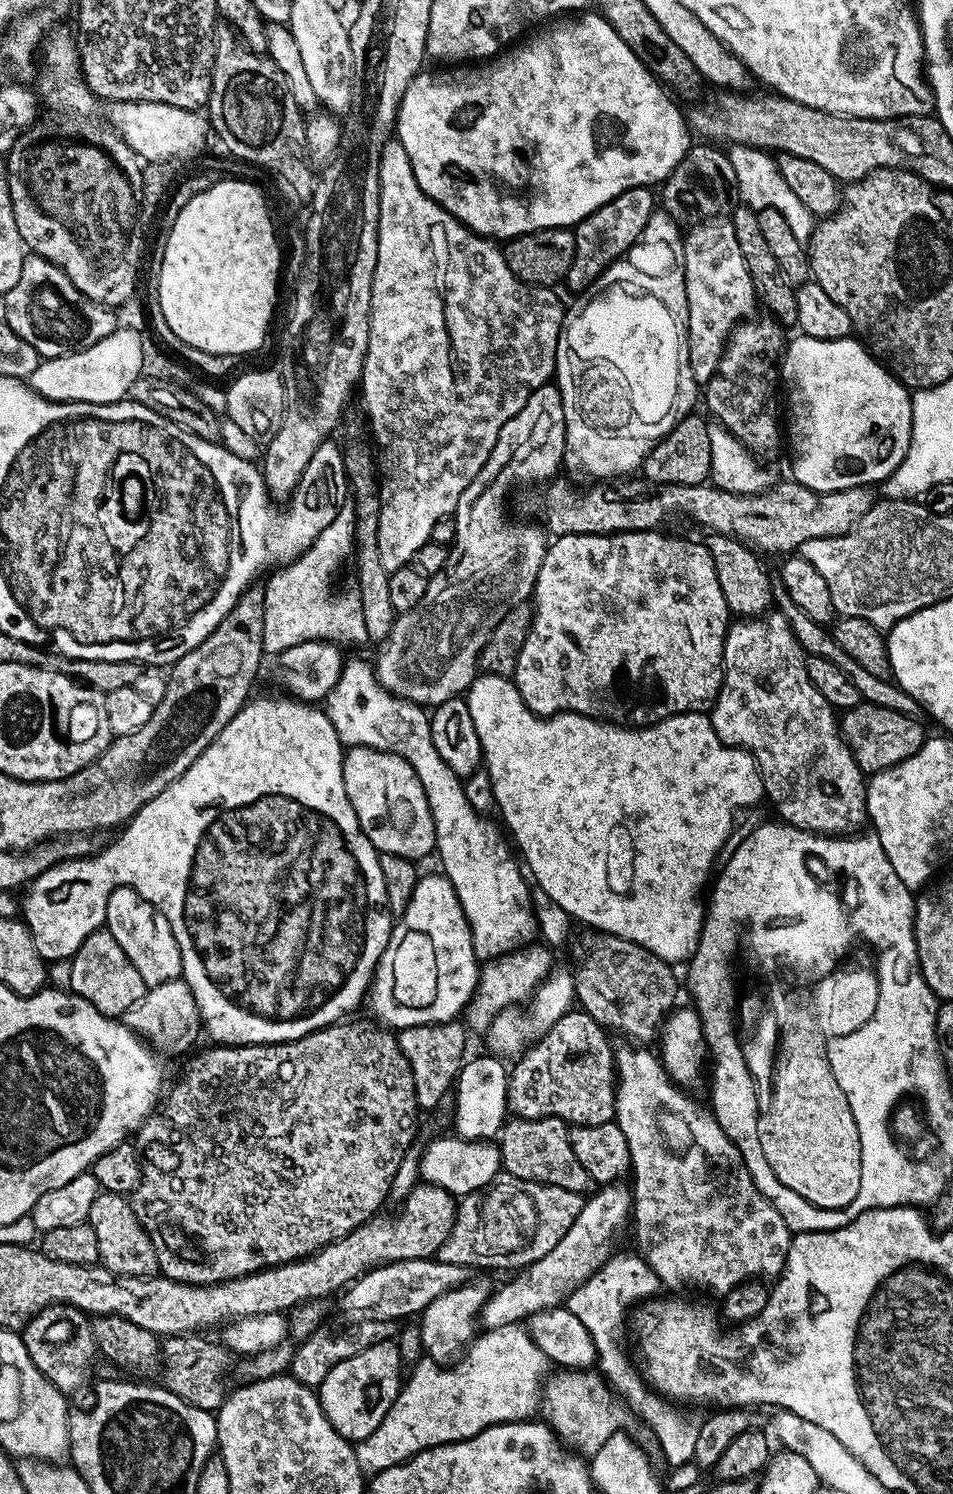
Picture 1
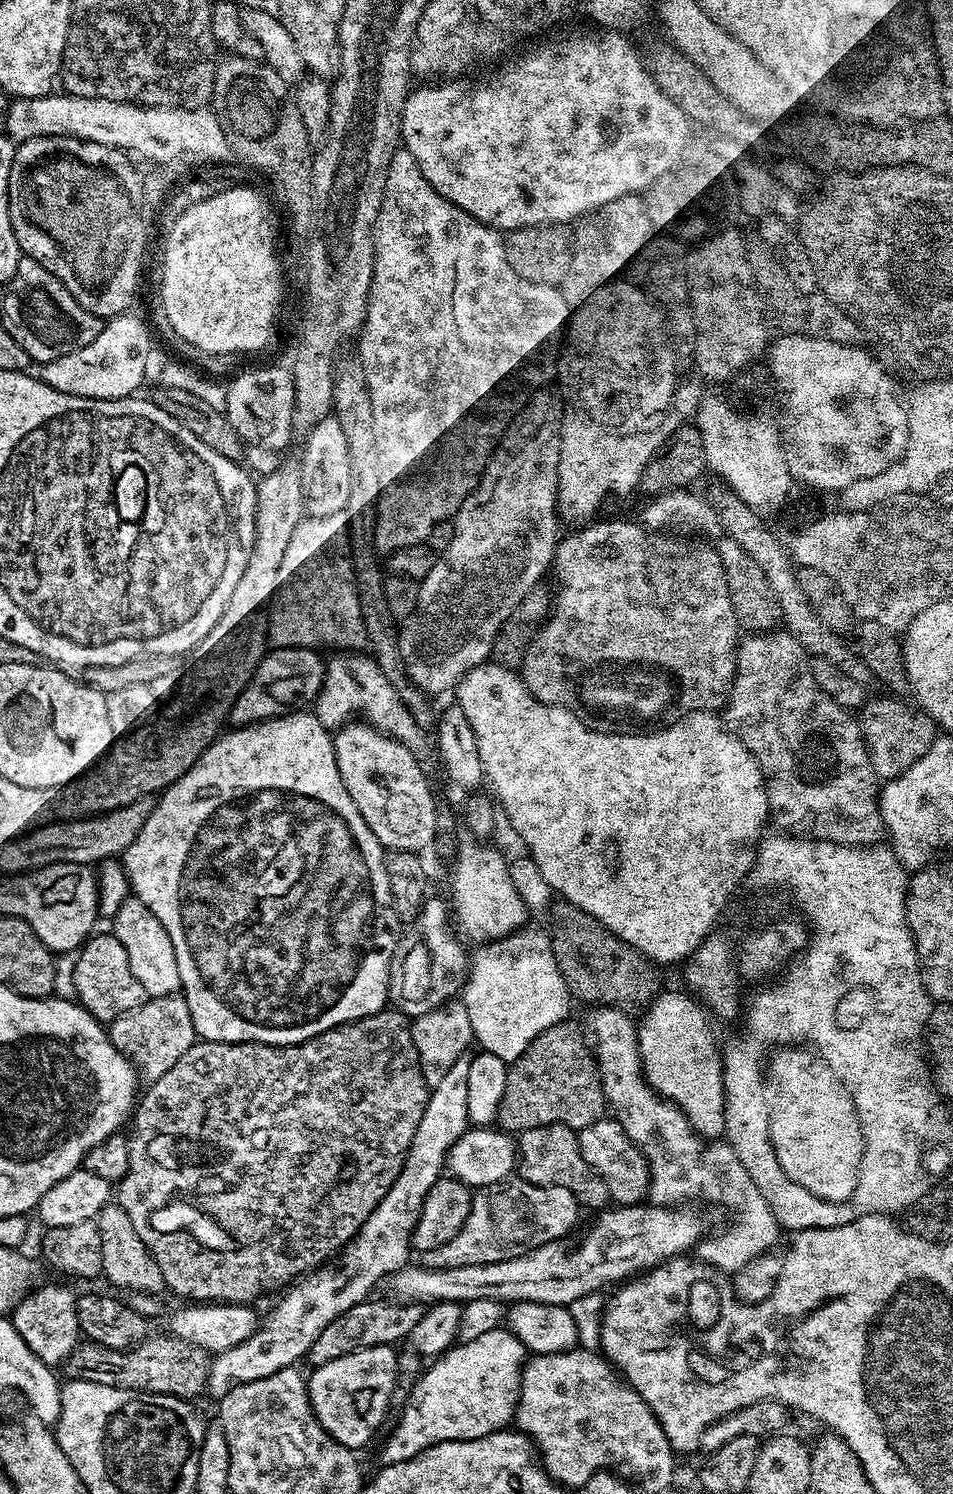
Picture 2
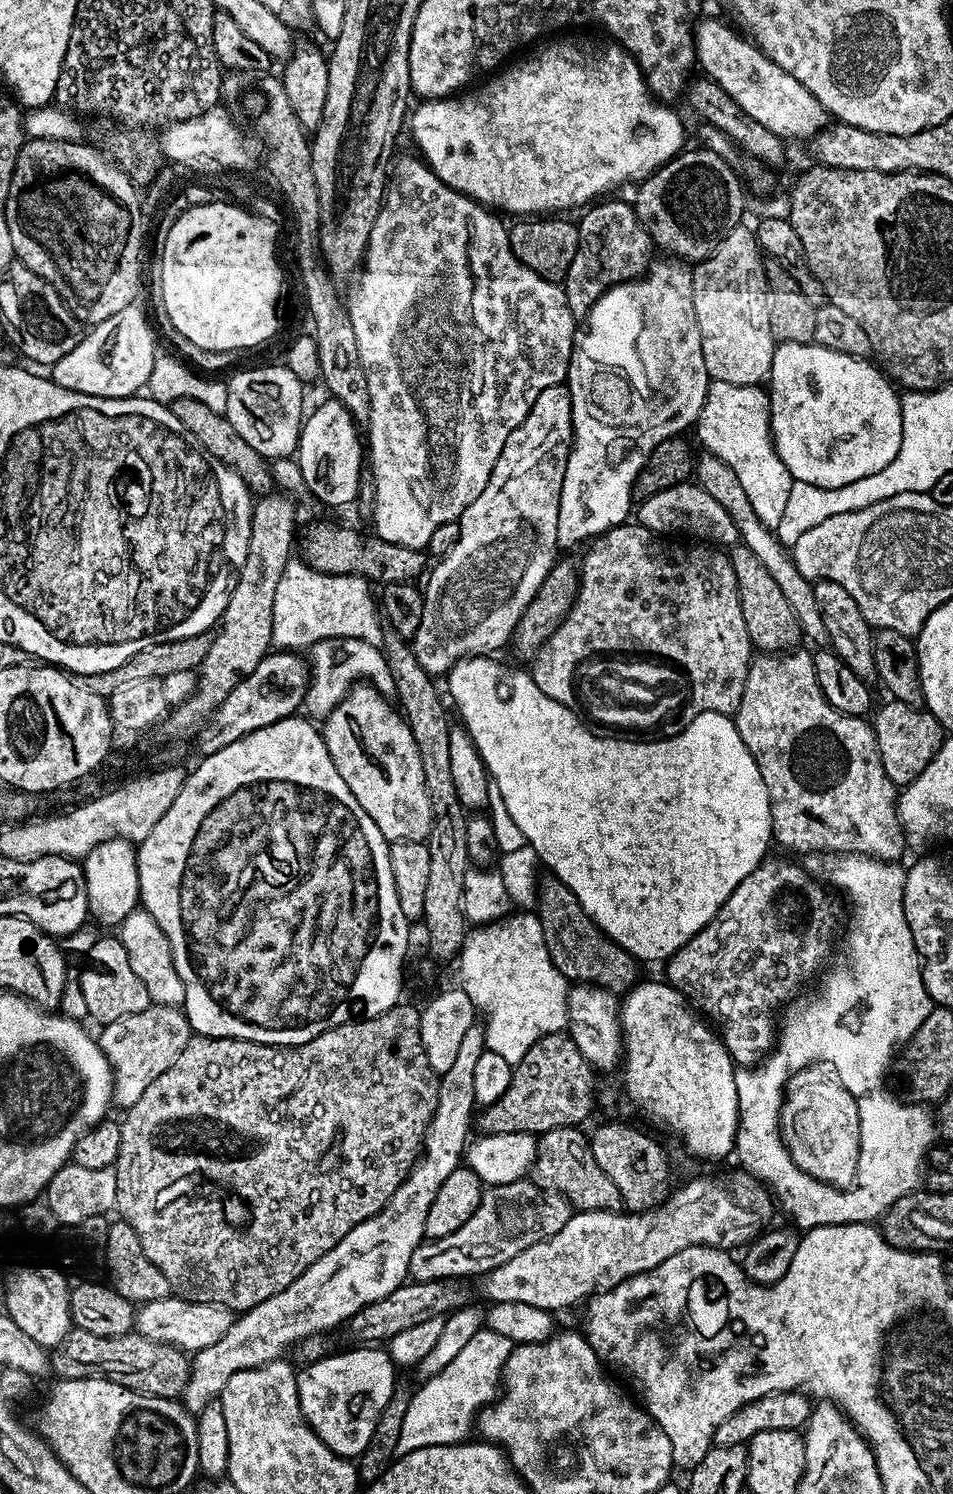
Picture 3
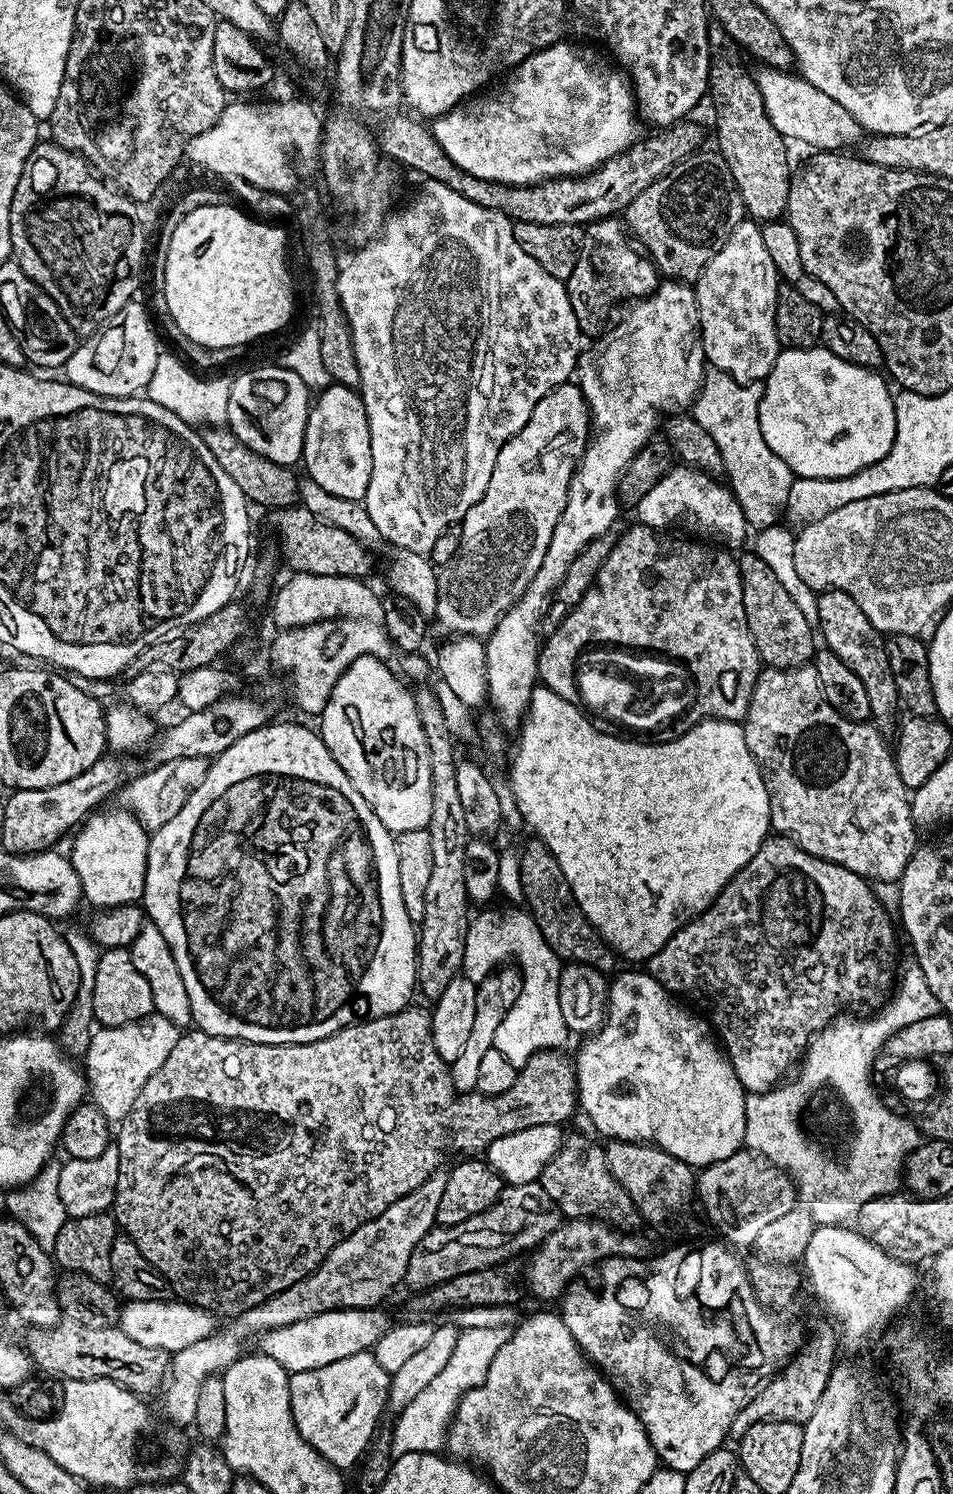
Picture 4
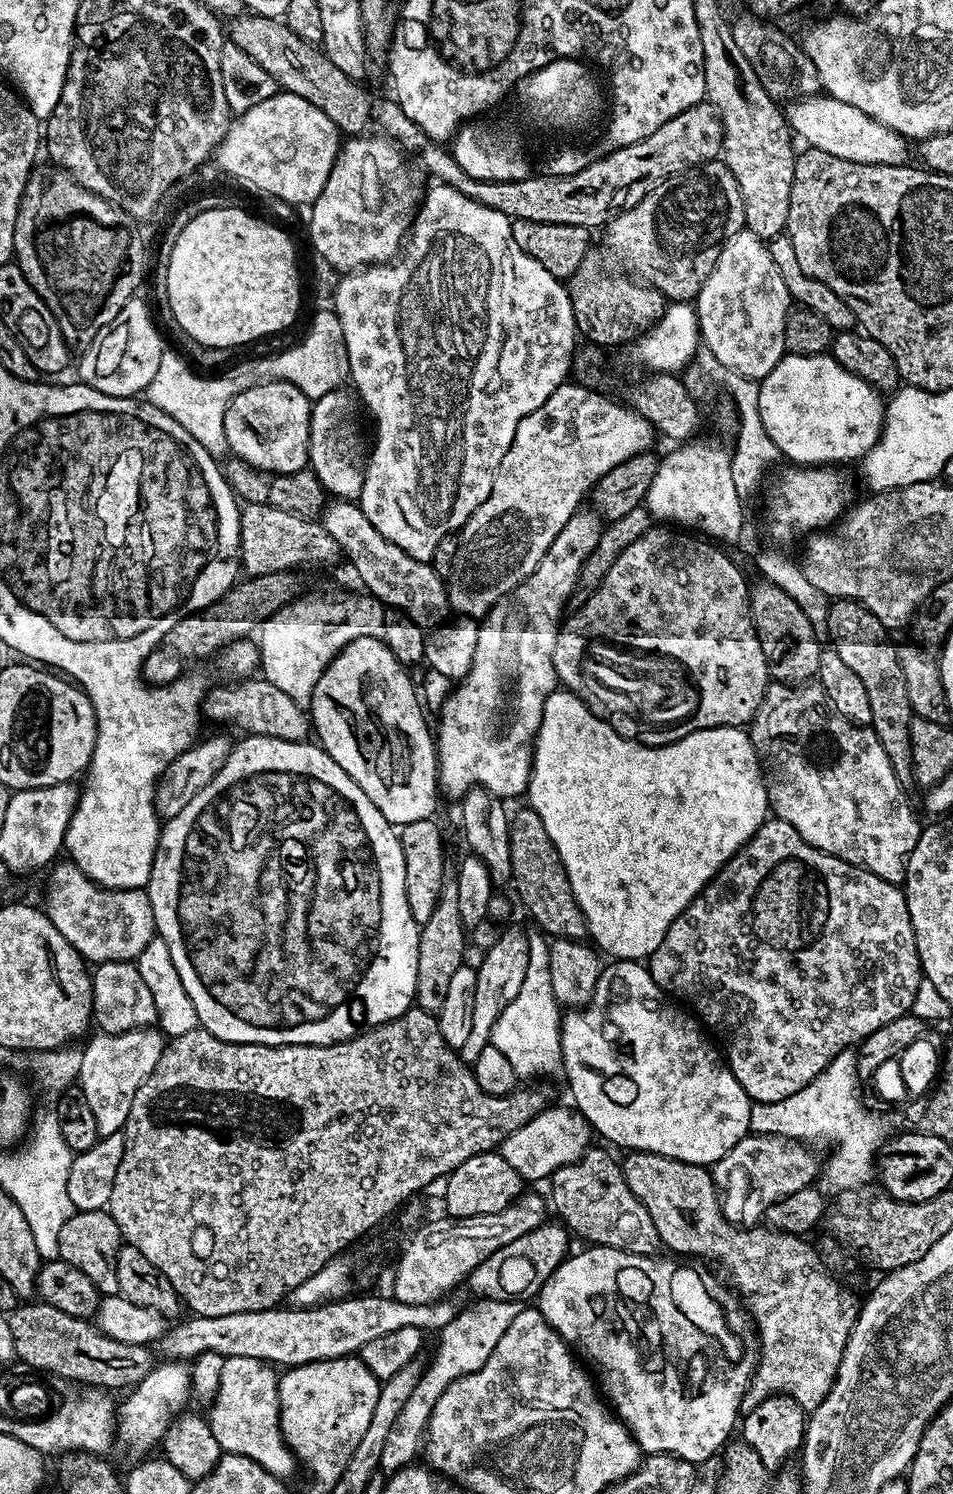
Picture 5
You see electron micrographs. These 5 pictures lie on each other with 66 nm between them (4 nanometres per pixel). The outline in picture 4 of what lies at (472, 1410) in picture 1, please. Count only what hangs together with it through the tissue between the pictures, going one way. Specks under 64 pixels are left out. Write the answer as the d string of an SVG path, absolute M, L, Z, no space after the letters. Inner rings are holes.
M470 1329L459 1333L457 1338L457 1346L450 1355L450 1360L446 1366L426 1386L426 1390L422 1390L422 1394L410 1402L400 1415L395 1417L394 1423L391 1425L393 1434L392 1455L393 1457L402 1454L410 1454L411 1452L434 1452L439 1453L445 1447L446 1437L448 1434L448 1426L452 1423L452 1413L456 1411L457 1404L460 1403L468 1391L476 1388L486 1378L490 1370L490 1364L494 1362L494 1354L498 1354L498 1350L503 1346L506 1339L505 1329Z

